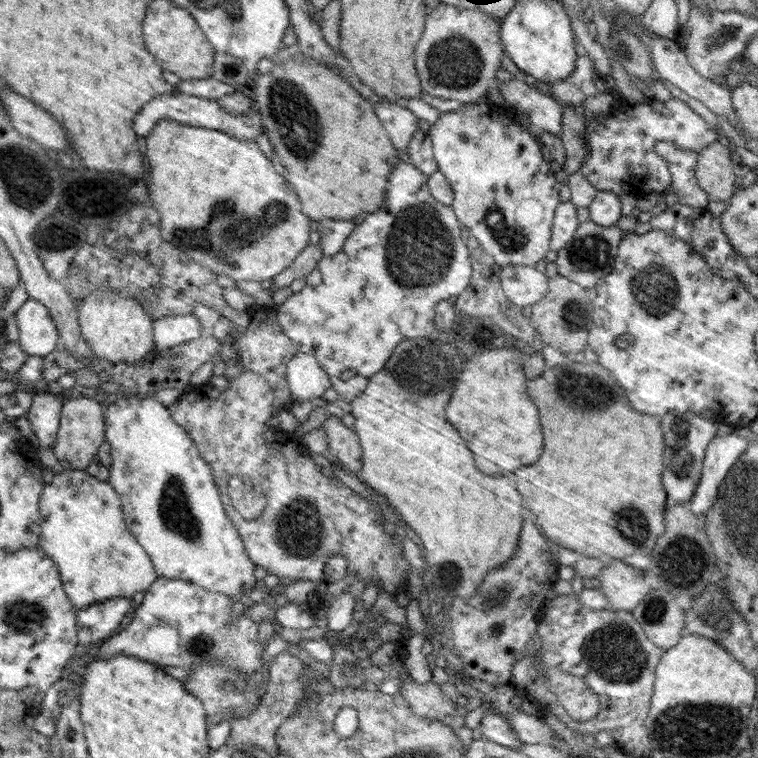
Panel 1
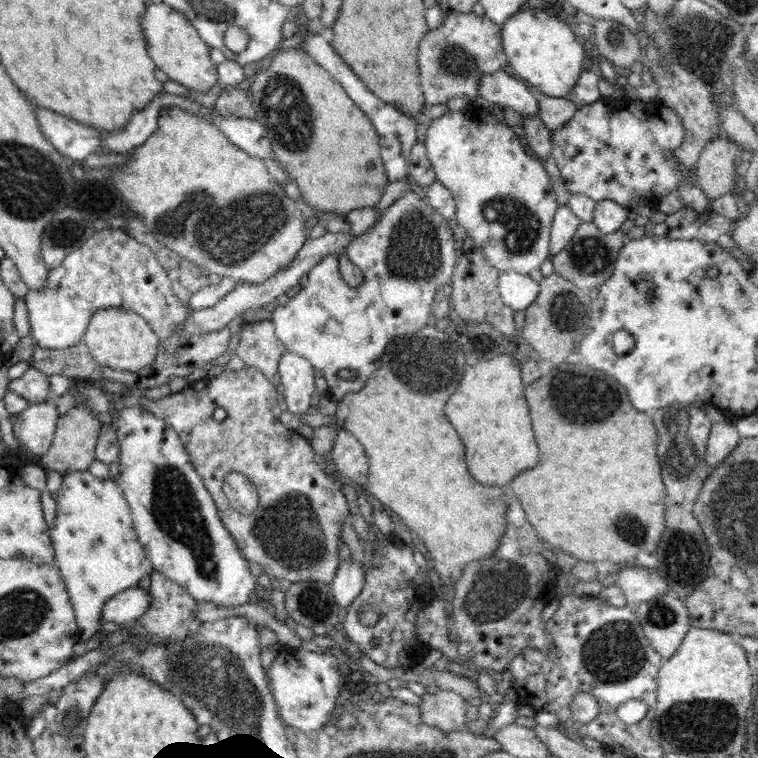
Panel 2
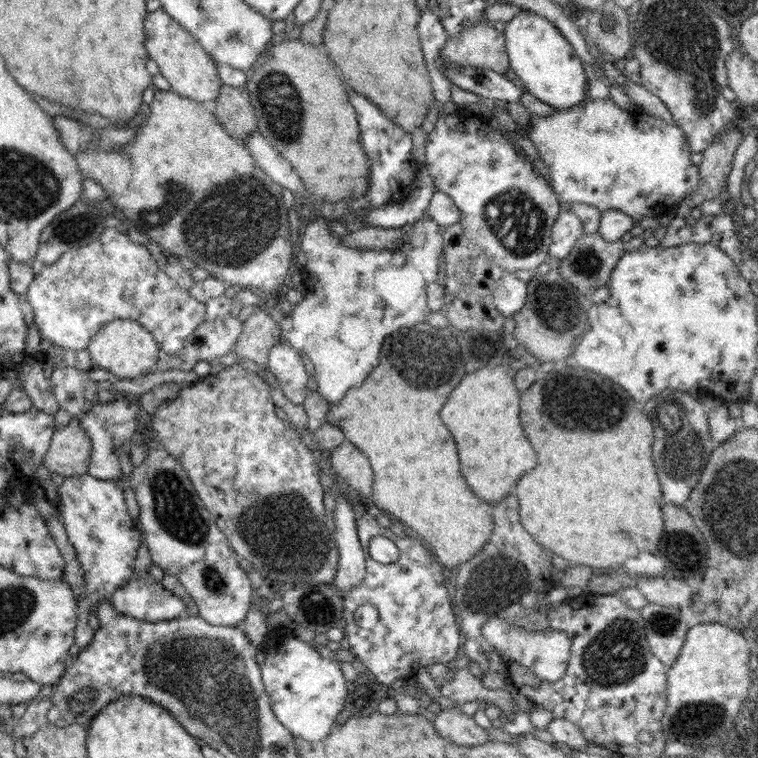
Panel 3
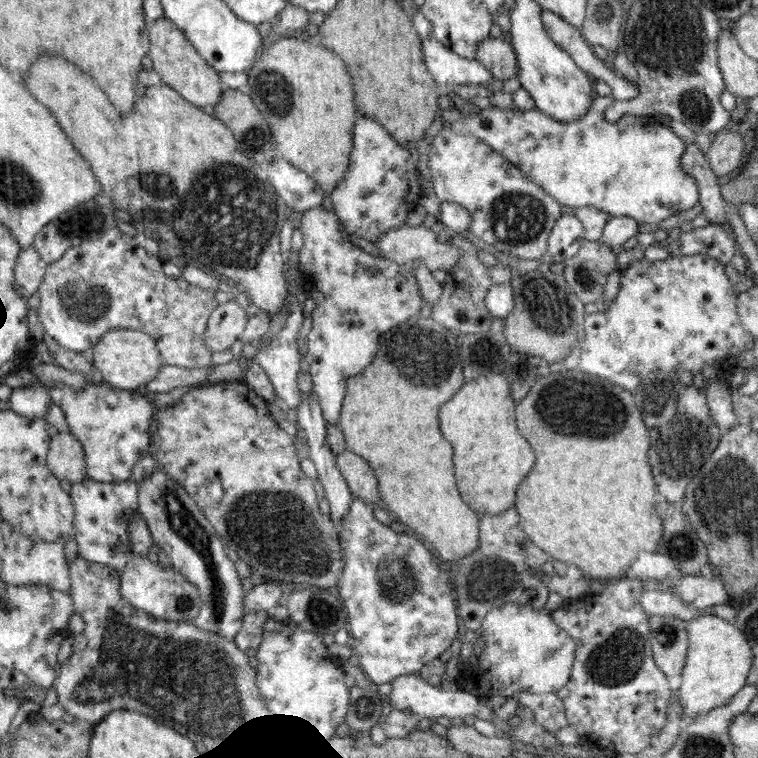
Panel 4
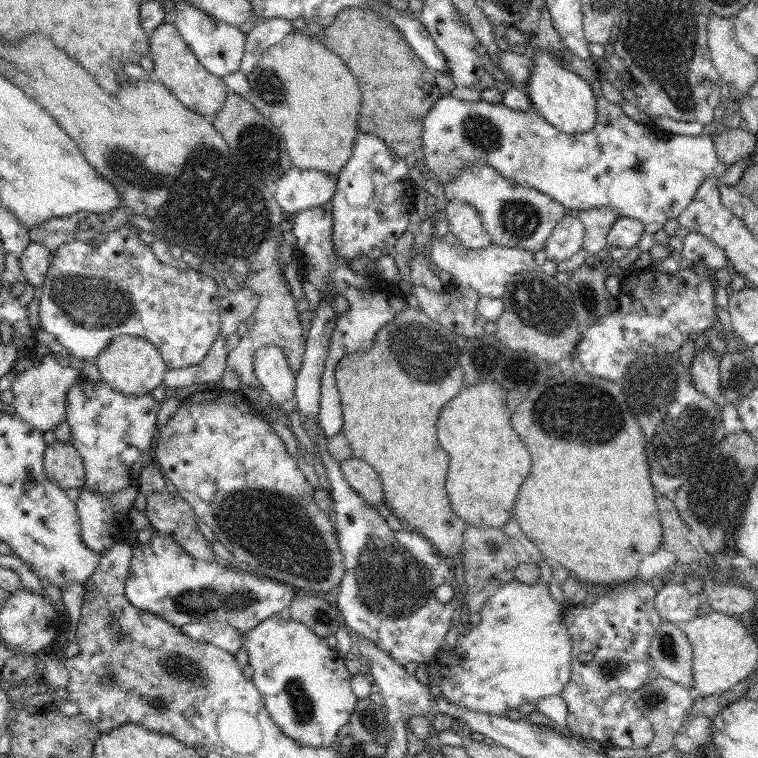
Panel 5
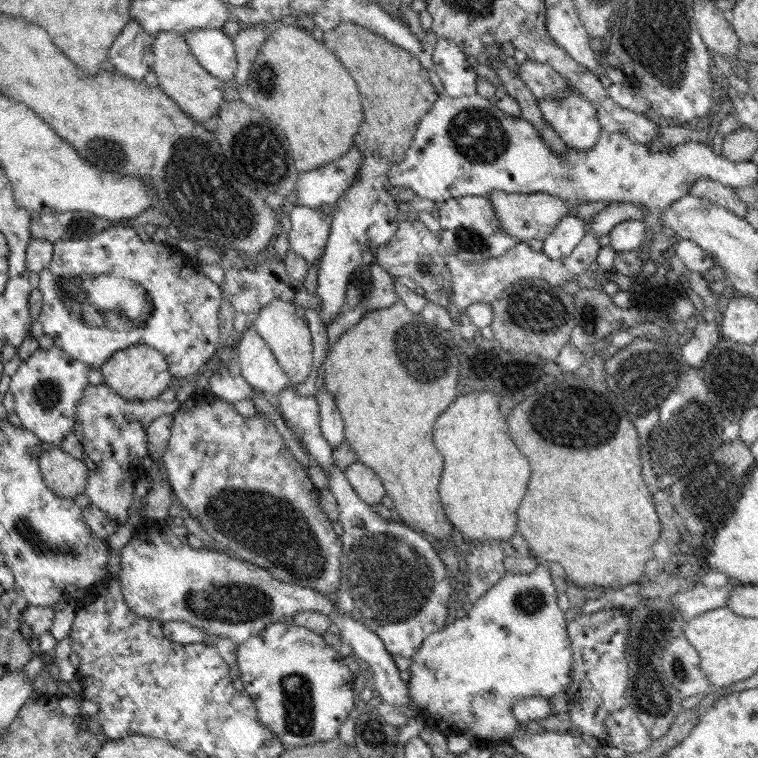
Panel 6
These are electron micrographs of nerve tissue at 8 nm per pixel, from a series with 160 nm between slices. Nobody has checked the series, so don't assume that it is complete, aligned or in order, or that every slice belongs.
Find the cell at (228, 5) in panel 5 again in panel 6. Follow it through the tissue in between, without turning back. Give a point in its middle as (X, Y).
(159, 13)

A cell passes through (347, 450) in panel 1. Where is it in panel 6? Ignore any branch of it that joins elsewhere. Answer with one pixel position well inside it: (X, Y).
(367, 484)

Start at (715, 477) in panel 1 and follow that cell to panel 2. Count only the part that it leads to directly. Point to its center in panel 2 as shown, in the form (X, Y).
(724, 437)

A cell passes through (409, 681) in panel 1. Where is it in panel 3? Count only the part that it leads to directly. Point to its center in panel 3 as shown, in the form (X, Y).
(455, 726)

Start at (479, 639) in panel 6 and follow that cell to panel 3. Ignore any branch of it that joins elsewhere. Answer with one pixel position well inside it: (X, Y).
(547, 654)

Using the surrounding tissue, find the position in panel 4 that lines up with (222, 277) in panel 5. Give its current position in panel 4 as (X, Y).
(222, 277)

